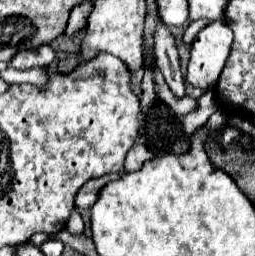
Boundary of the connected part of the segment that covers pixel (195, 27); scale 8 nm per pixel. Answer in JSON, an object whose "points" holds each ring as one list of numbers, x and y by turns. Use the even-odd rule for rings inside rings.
{"points":[[199,19,195,22,192,22,188,28,187,32,185,32,185,36,183,36,183,42,185,44,191,44,197,34,204,28,206,28,210,24,210,20,208,19]]}

